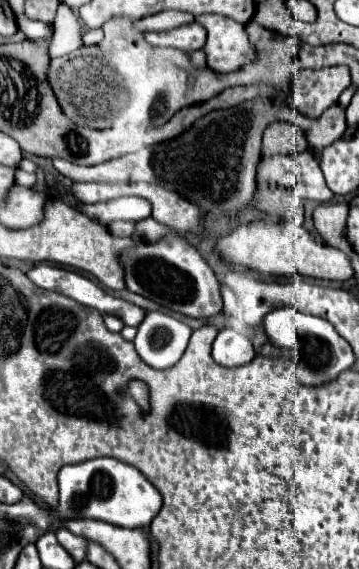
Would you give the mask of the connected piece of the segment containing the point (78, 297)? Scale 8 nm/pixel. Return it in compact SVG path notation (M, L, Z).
M39 263L35 265L33 269L27 271L27 277L39 287L39 289L45 289L45 291L55 291L55 293L61 293L65 297L71 297L73 301L85 305L85 307L91 307L91 309L97 309L101 311L103 315L111 313L111 315L117 315L125 325L131 325L131 327L137 327L143 317L145 317L145 311L133 303L127 303L119 297L113 297L109 293L105 293L97 283L93 283L91 279L75 273L75 271L67 271L67 269L61 269L61 267L49 267L49 263Z

